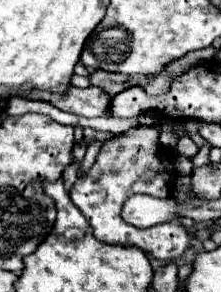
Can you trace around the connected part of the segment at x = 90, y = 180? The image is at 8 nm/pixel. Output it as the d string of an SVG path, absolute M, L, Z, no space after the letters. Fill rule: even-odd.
M156 127L130 129L122 135L104 141L100 155L96 157L96 163L82 177L76 179L70 191L74 205L88 219L88 223L94 229L94 237L98 237L98 241L124 245L124 247L138 247L146 255L164 261L180 257L190 247L192 233L188 231L188 227L180 223L180 219L172 219L170 223L160 223L158 227L138 229L130 227L120 215L124 201L136 193L156 195L158 199L166 199L172 195L172 181L176 177L174 155L170 153L168 157L164 153L170 151L162 147L160 133Z

